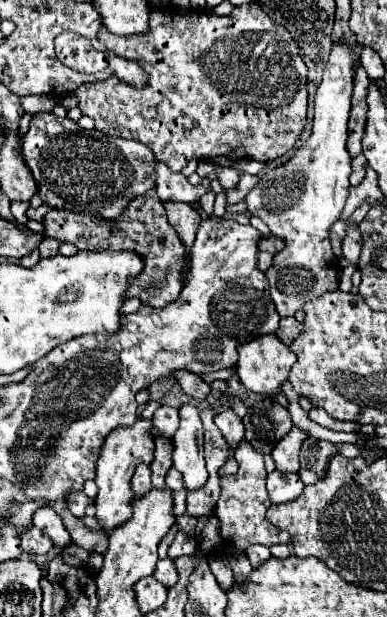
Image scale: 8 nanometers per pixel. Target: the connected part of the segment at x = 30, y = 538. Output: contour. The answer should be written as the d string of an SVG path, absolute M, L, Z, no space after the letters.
M30 527L24 535L22 535L22 549L26 555L38 555L38 553L48 553L52 549L50 545L50 537L46 537L46 533L42 533L36 527Z

